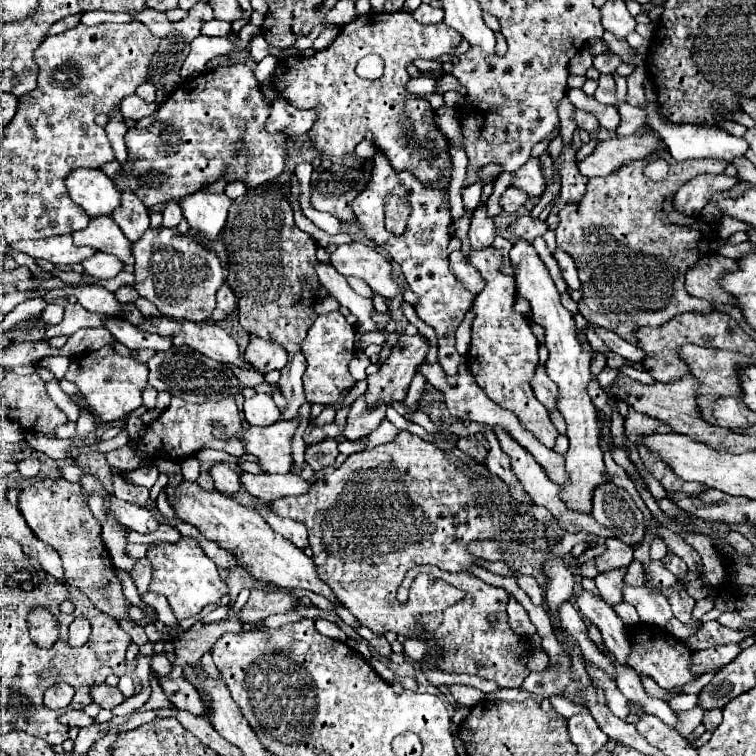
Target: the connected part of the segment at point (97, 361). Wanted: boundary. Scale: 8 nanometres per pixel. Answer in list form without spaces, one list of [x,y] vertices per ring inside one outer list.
[[[103,346],[101,350],[89,352],[85,356],[73,358],[65,378],[69,382],[75,382],[89,404],[91,412],[99,418],[103,424],[113,424],[123,420],[129,412],[137,410],[141,402],[141,390],[147,384],[147,366],[137,362],[135,358],[125,358],[113,350],[113,346]]]

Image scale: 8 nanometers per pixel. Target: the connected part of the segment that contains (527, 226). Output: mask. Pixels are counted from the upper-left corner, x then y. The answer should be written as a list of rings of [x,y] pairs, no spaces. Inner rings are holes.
[[[523,216],[523,218],[517,218],[517,222],[511,224],[511,230],[513,230],[515,236],[525,238],[527,242],[533,242],[537,236],[543,236],[545,230],[549,230],[549,226],[547,226],[547,222],[543,222],[539,218]]]

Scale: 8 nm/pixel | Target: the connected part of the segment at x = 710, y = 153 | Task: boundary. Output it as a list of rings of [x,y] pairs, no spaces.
[[[647,80],[645,82],[645,96],[647,96],[647,122],[653,130],[657,130],[661,134],[661,138],[665,140],[669,154],[673,156],[673,160],[689,160],[689,158],[715,158],[715,160],[725,160],[725,162],[733,162],[735,158],[743,158],[745,150],[747,150],[747,142],[743,138],[735,138],[729,132],[725,132],[723,128],[717,126],[693,126],[693,124],[671,124],[665,122],[665,118],[659,112],[659,104],[657,104],[657,94],[653,92],[653,84]]]

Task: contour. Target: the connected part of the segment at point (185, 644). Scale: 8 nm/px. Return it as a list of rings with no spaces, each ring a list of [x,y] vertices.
[[[239,615],[225,617],[223,622],[213,622],[213,624],[205,624],[199,632],[187,630],[175,644],[175,656],[177,662],[173,664],[173,676],[181,676],[183,668],[195,664],[201,660],[201,656],[213,646],[213,642],[225,634],[225,632],[237,632],[243,630],[243,624],[239,626]]]

